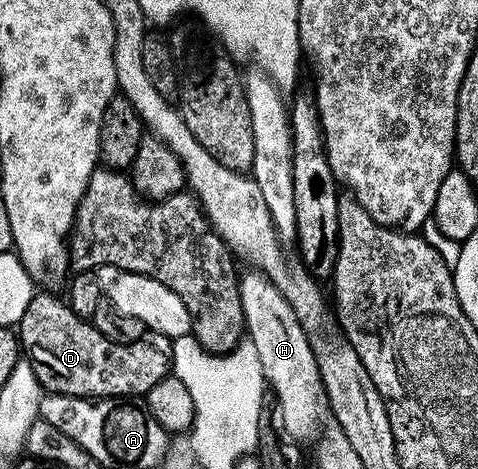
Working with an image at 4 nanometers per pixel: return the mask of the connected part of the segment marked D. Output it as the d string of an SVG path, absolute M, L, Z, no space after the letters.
M49 290L34 291L27 302L27 310L23 310L19 325L24 355L46 393L58 392L86 398L141 398L148 394L155 382L170 375L173 367L173 340L170 337L145 330L138 340L130 344L112 344L105 340L104 334L96 328L96 323L80 320L64 299L56 300L53 296L56 295Z

